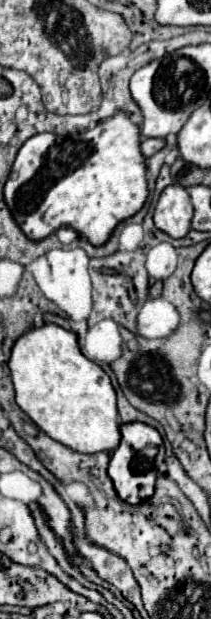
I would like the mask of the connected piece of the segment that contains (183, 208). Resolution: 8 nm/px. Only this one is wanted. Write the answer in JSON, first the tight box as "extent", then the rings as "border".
{"extent":[155,183,193,239],"border":[[[173,183],[163,189],[157,207],[155,207],[155,227],[171,235],[173,239],[181,239],[189,231],[189,223],[193,217],[193,207],[189,201],[189,193],[179,183]]]}

